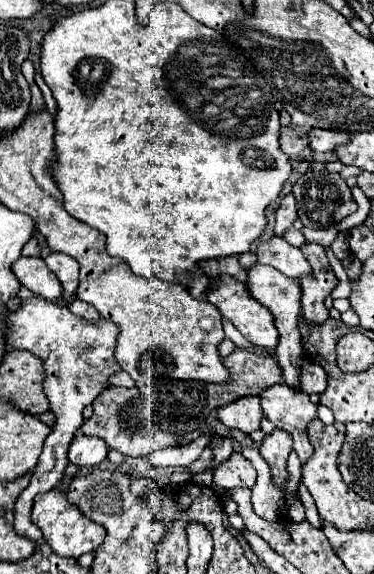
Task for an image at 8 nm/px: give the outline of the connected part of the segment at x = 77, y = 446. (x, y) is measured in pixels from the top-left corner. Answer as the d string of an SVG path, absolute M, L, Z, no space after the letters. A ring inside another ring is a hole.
M77 434L69 444L69 462L79 468L89 468L107 458L107 446L99 438Z

